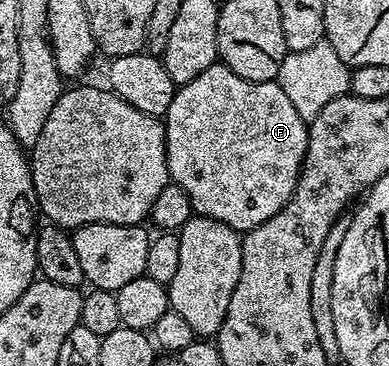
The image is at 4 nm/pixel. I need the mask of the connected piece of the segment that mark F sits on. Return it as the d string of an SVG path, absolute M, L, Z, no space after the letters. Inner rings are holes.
M218 61L203 69L199 77L180 84L163 116L165 125L165 157L169 177L178 183L189 197L190 208L196 214L223 221L238 233L258 227L279 213L293 196L297 174L305 159L309 140L307 120L295 113L295 105L276 81L256 83L239 77Z

